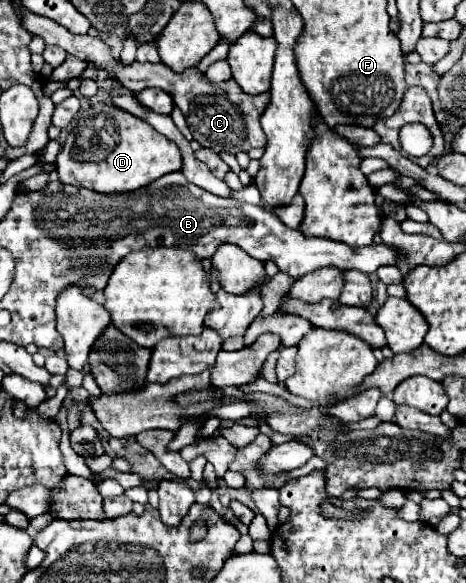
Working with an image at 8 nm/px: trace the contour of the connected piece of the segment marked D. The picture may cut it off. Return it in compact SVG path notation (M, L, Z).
M95 104L85 110L85 114L77 120L77 128L69 132L59 156L57 156L57 174L61 182L69 182L73 186L81 188L91 188L97 192L127 192L127 190L137 190L141 186L147 186L149 182L181 170L181 152L175 142L159 134L151 124L145 120L135 118L133 114L117 108L117 106L107 106L107 104Z

